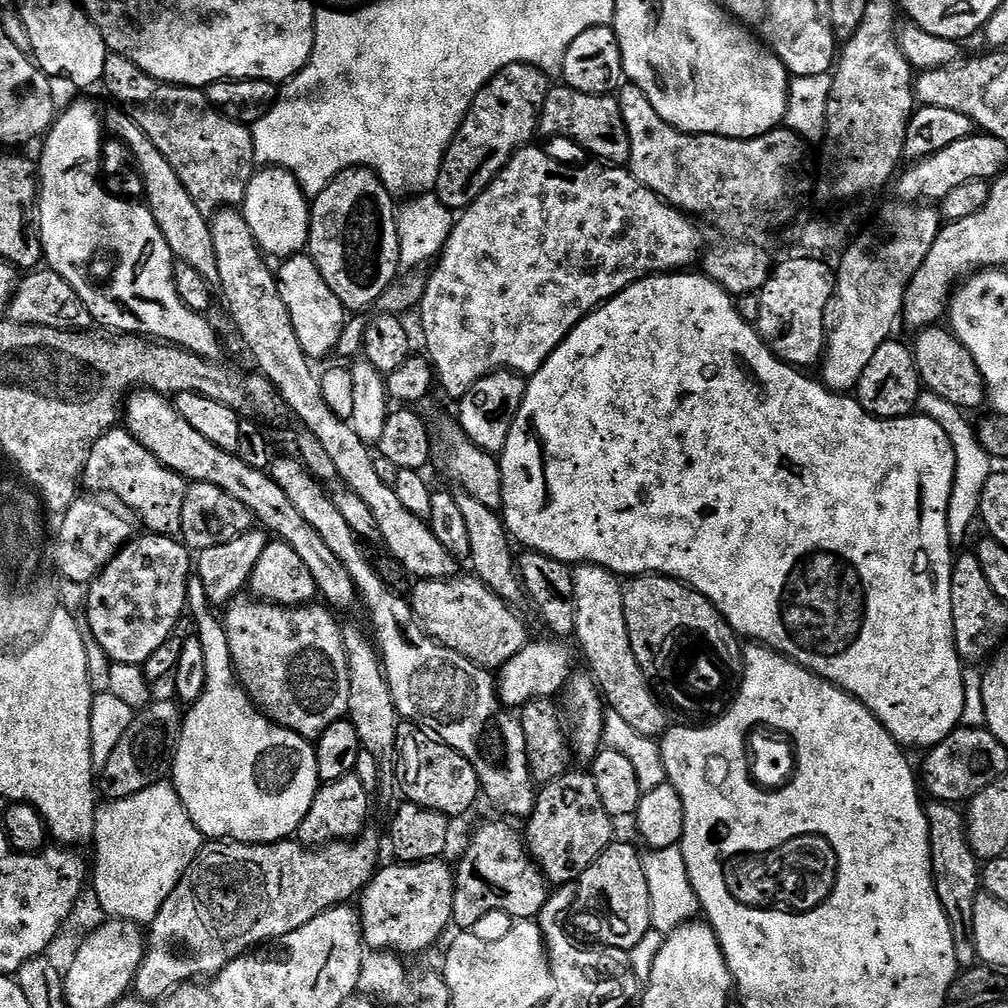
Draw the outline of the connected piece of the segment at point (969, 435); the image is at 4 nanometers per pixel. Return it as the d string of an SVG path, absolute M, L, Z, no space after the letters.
M924 394L920 397L918 412L919 415L929 416L934 422L938 422L938 426L942 426L942 430L946 430L946 434L954 446L956 473L950 494L950 506L948 507L948 533L953 545L960 546L964 540L964 535L968 532L968 527L974 522L977 523L980 515L980 503L982 502L982 489L992 477L994 460L980 444L980 438L974 424L972 428L971 422L964 417L967 415L950 402L939 400L934 395Z

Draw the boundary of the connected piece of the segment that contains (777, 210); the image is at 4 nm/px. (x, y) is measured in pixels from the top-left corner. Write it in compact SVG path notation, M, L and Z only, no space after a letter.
M625 83L618 99L630 138L627 167L632 177L672 207L699 218L705 225L713 224L732 240L703 257L703 275L733 298L759 293L774 267L774 259L760 243L795 218L804 196L804 188L792 172L808 164L805 141L791 130L768 132L752 140L693 136L671 128L634 83Z

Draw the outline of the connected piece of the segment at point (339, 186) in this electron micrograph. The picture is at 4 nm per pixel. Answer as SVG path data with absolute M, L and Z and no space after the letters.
M348 168L342 174L338 174L330 182L330 186L326 186L326 190L322 190L322 194L318 194L311 201L310 211L308 213L308 246L307 255L312 257L314 266L318 266L318 274L322 274L322 278L326 280L326 286L330 286L330 290L334 292L334 298L338 298L338 302L342 304L345 310L352 314L364 314L371 309L376 303L376 299L387 290L391 284L395 284L400 272L399 262L399 234L396 225L396 213L398 209L397 201L386 190L386 186L375 176L375 174L362 168Z

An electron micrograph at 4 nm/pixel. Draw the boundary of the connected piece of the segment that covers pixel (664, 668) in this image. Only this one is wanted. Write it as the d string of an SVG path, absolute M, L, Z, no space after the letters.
M659 574L629 579L623 589L626 630L630 634L634 658L643 672L668 672L668 664L676 660L676 656L668 656L668 652L688 648L688 644L712 648L716 656L724 656L724 668L728 668L728 672L742 672L741 641L719 610L700 592L671 576Z

